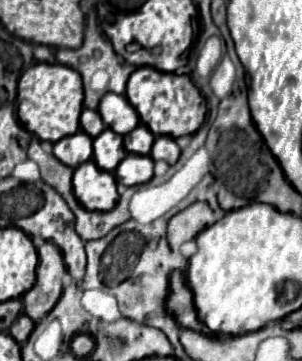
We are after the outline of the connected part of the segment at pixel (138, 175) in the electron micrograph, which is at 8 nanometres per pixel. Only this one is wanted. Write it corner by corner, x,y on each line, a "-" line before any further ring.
128,154
118,168
114,170
116,180
124,186
138,186
146,184
154,176
154,160
150,156
140,156
140,154

